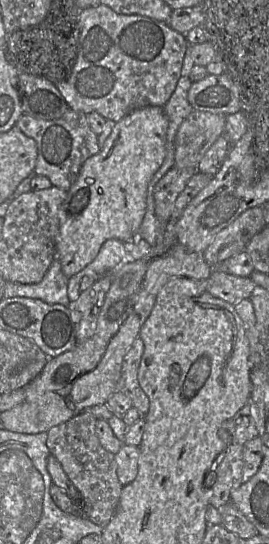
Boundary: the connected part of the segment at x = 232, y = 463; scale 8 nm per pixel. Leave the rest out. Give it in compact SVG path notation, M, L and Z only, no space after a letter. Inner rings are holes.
M228 444L213 462L212 469L217 477L209 488L212 493L209 504L217 509L230 502L231 492L243 483L243 446Z

